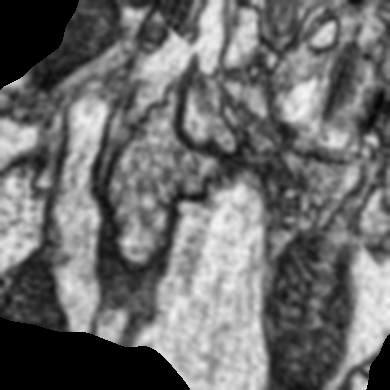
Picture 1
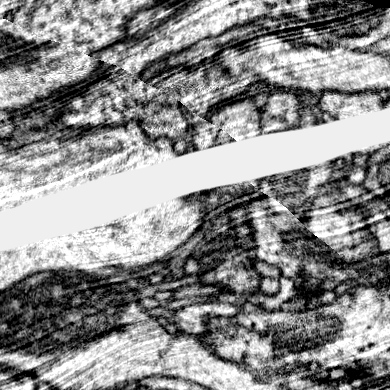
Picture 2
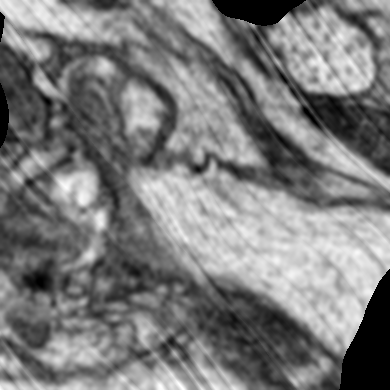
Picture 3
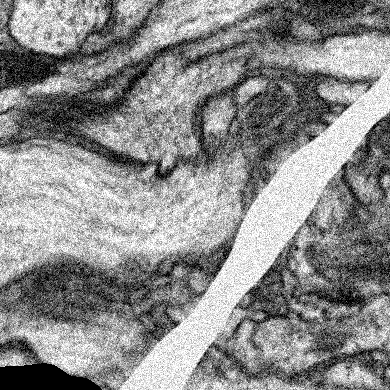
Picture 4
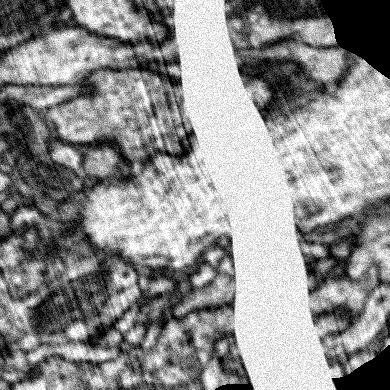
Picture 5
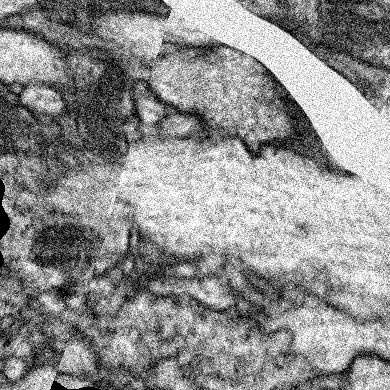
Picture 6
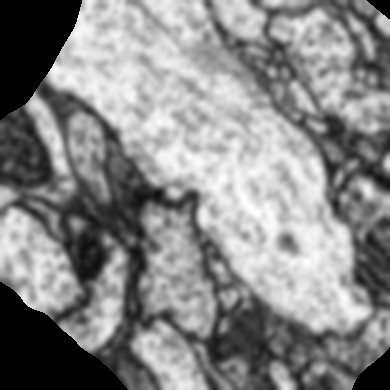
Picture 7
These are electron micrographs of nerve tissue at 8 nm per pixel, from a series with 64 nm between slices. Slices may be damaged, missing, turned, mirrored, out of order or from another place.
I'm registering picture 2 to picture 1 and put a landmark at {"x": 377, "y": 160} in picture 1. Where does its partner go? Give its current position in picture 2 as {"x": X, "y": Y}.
{"x": 271, "y": 300}

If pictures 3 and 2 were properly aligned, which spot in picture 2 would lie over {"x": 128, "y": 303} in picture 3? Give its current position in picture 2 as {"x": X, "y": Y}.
{"x": 209, "y": 295}

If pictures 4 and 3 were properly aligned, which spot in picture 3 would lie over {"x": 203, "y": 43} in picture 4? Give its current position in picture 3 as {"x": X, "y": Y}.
{"x": 167, "y": 31}

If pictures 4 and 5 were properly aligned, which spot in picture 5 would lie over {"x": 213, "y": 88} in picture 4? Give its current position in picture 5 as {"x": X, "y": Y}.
{"x": 91, "y": 131}

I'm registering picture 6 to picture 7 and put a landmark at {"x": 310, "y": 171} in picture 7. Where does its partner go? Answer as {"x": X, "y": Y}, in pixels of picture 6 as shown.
{"x": 156, "y": 231}

